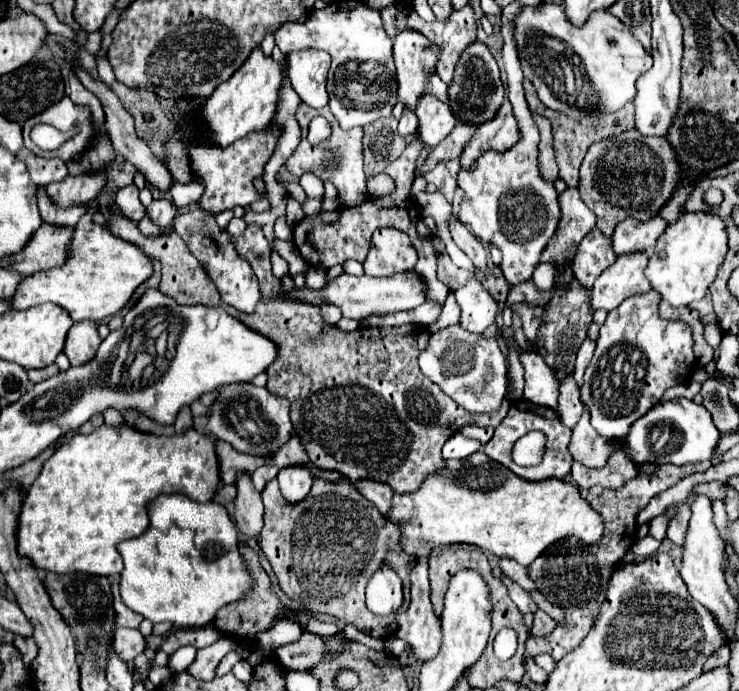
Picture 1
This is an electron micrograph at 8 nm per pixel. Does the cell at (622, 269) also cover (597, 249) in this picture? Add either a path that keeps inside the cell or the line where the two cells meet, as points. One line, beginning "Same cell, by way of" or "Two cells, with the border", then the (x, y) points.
Two cells, with the border (590, 291), (592, 291), (592, 287), (593, 284), (596, 282), (596, 279), (607, 268), (610, 268), (617, 261), (618, 257)

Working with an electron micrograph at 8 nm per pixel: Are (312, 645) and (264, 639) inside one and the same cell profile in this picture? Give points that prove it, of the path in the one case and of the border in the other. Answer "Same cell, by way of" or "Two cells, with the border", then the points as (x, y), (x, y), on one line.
Two cells, with the border (274, 651), (285, 644), (299, 640), (303, 635), (303, 631)

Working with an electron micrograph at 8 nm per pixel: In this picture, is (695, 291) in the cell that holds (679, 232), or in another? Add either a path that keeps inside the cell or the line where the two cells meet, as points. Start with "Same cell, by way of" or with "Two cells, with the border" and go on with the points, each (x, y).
Same cell, by way of (699, 289)

